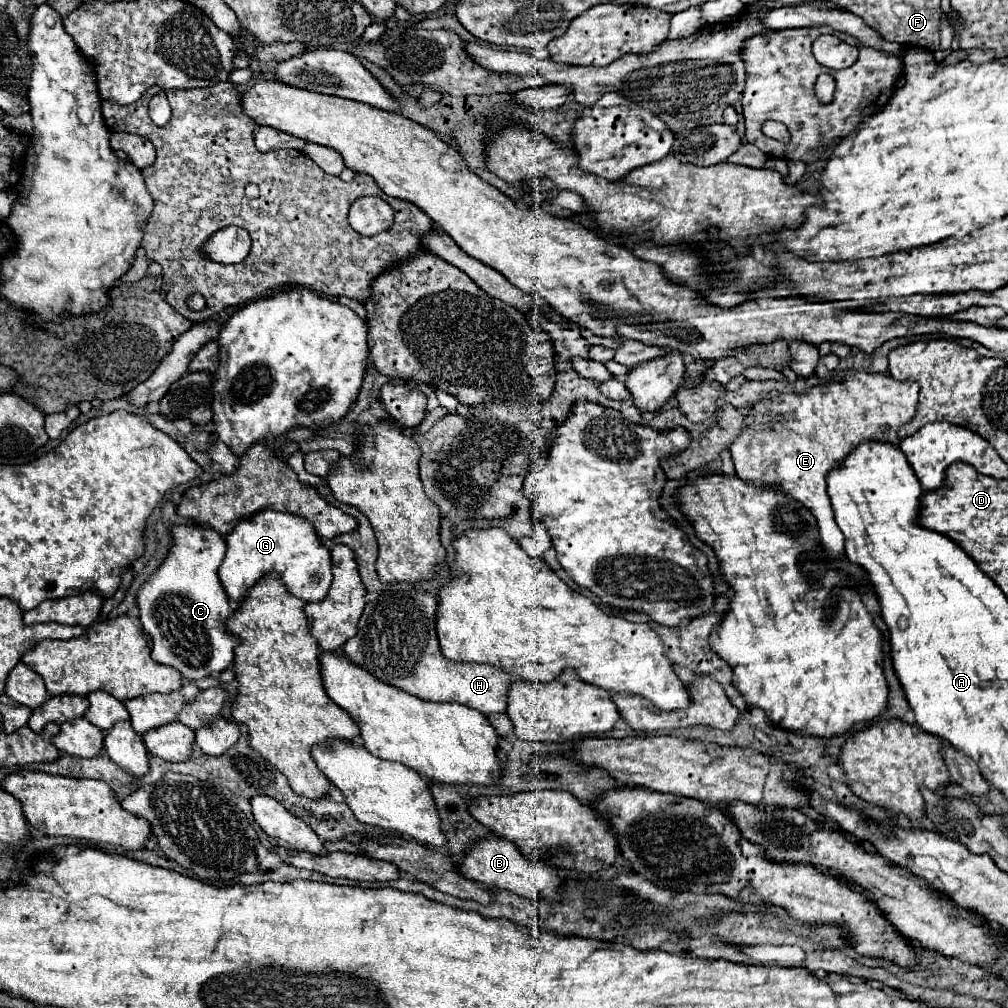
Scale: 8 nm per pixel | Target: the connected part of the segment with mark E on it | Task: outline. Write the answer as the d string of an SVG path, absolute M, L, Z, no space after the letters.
M843 371L801 395L769 391L753 407L743 409L743 431L729 447L737 477L743 481L773 483L801 501L817 517L821 543L831 559L835 559L851 581L865 581L861 567L841 561L843 533L833 519L825 479L829 469L841 463L865 439L899 445L897 431L915 415L917 397L917 381L897 381L889 373L867 371Z

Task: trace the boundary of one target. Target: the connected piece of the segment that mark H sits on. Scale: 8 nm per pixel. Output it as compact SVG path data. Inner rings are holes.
M393 587L389 591L383 591L375 601L369 601L365 605L365 611L359 619L359 631L355 637L351 637L343 645L343 651L353 663L367 669L373 677L383 679L385 683L399 687L419 699L461 703L461 705L467 705L467 707L481 711L483 715L505 713L511 675L505 673L503 669L491 667L491 665L455 663L455 661L445 659L441 655L437 633L435 633L435 611L437 611L437 605L435 605L433 593L427 593L427 591L421 591L415 587Z

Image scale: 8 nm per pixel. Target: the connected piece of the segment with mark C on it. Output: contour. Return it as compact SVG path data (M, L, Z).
M175 525L169 529L169 533L171 533L171 551L167 553L167 559L155 573L149 575L149 579L137 591L139 619L143 623L143 629L153 639L151 657L157 663L175 667L185 679L195 681L227 669L235 657L233 649L239 645L239 639L225 631L225 621L227 617L233 615L233 607L217 577L217 569L225 557L225 539L215 529L197 525L193 527Z

